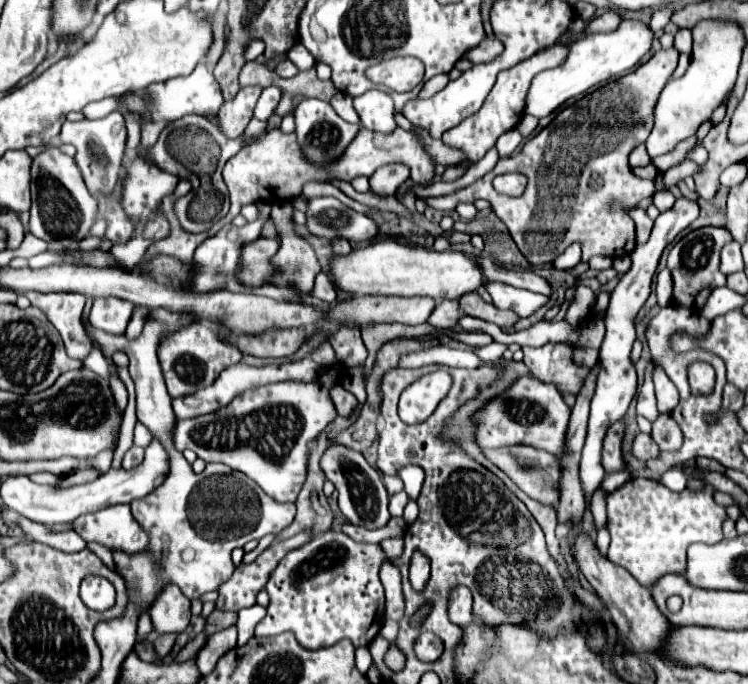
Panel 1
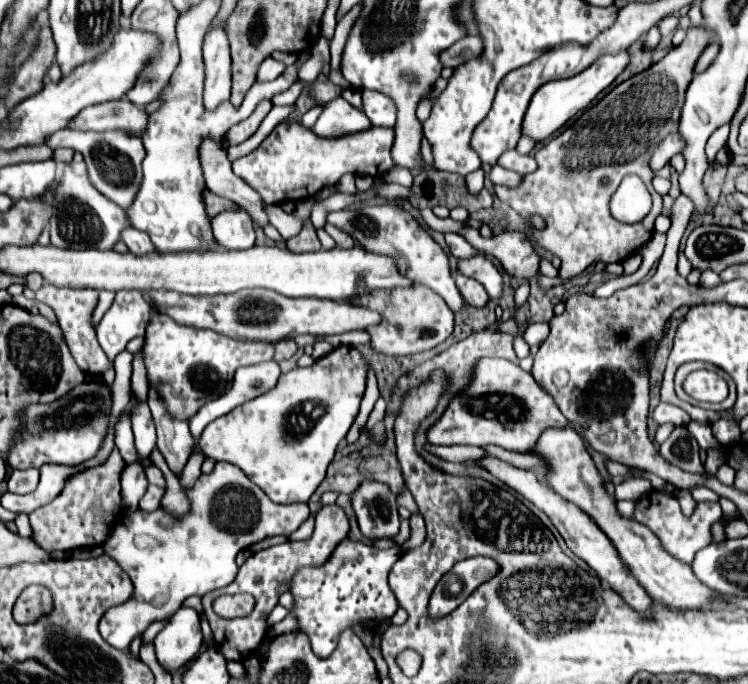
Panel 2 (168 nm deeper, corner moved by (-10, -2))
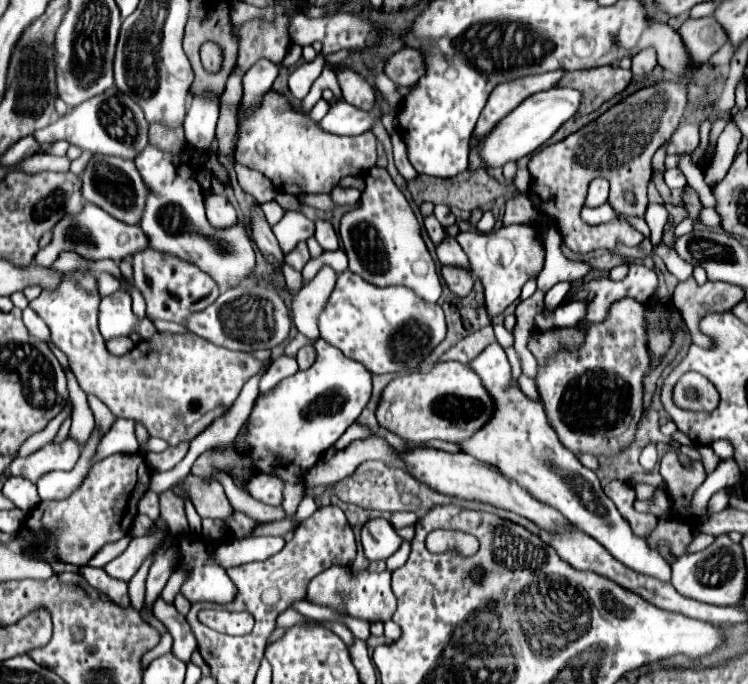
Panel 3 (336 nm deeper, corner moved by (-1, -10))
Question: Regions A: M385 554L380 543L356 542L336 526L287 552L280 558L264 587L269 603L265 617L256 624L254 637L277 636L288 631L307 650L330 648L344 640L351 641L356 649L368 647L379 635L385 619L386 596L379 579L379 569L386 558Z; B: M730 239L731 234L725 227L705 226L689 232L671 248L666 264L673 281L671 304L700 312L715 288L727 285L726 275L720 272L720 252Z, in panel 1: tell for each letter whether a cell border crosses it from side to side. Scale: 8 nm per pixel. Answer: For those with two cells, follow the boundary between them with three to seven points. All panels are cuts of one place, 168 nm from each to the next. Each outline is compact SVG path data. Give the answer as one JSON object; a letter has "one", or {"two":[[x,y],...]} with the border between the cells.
{"A":"one","B":"one"}

